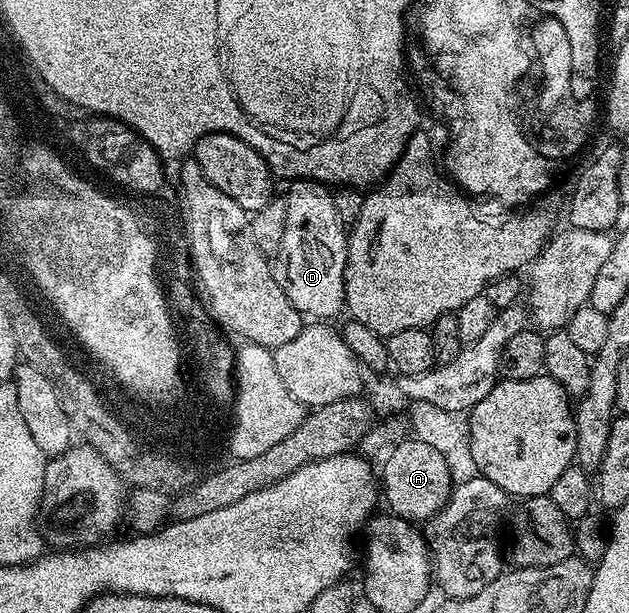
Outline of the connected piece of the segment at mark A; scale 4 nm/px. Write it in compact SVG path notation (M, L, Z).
M414 437L408 441L396 441L386 451L383 474L381 470L381 498L384 503L387 501L386 509L398 518L403 518L406 522L427 524L449 500L453 481L445 456L437 448Z

